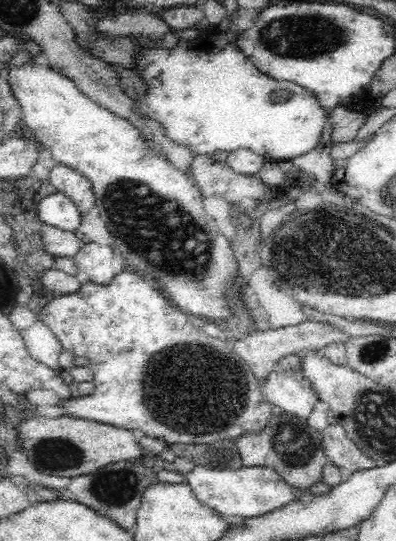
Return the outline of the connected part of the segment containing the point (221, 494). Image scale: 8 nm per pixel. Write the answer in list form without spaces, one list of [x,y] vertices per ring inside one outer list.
[[[195,466],[186,473],[186,481],[196,498],[220,516],[255,517],[279,509],[293,501],[299,501],[302,495],[319,495],[327,493],[331,486],[320,482],[307,489],[293,489],[276,471],[268,467],[241,466],[235,471],[217,470],[213,467]]]

